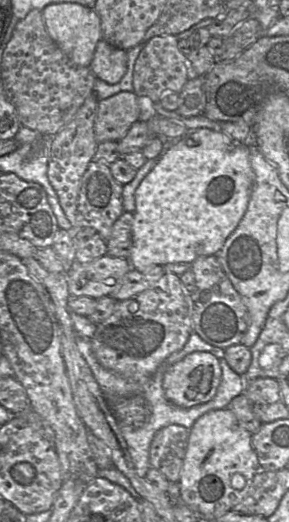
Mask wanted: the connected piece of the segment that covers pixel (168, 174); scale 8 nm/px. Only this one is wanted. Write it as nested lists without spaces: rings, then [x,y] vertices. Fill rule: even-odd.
[[[198,128],[195,131],[188,131],[188,133],[185,136],[183,136],[176,144],[174,144],[169,149],[167,149],[167,151],[163,155],[160,155],[160,158],[159,158],[157,164],[151,170],[151,172],[143,179],[143,181],[139,185],[138,189],[136,190],[136,194],[135,194],[136,210],[133,213],[134,219],[133,219],[133,224],[132,224],[133,246],[132,246],[131,255],[129,257],[129,261],[130,261],[133,269],[136,269],[139,271],[139,270],[146,270],[147,268],[150,268],[151,266],[156,266],[156,265],[164,266],[166,264],[192,264],[200,256],[216,255],[217,252],[219,252],[221,250],[221,248],[223,247],[227,238],[237,228],[238,224],[240,223],[240,221],[241,221],[242,217],[244,216],[244,214],[247,210],[247,207],[248,207],[248,203],[249,203],[250,196],[251,196],[251,193],[253,190],[253,186],[254,186],[254,172],[253,172],[253,169],[251,166],[251,160],[250,160],[251,148],[253,148],[253,147],[255,147],[255,146],[248,146],[244,143],[241,143],[238,140],[233,139],[232,137],[230,137],[229,135],[227,135],[226,133],[224,133],[222,131],[216,131],[216,130],[209,129],[209,128]]]

